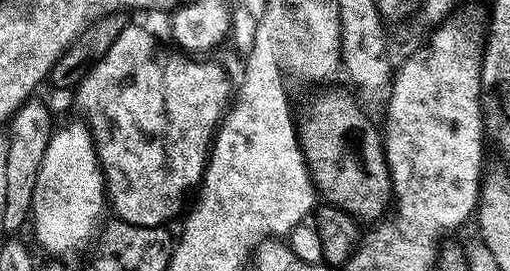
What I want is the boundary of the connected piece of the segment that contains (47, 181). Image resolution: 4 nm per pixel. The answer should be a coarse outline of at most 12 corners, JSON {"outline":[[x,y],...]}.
{"outline":[[88,130],[50,136],[31,212],[51,255],[92,238],[107,209]]}

